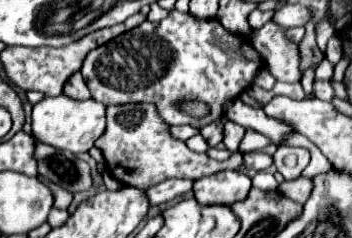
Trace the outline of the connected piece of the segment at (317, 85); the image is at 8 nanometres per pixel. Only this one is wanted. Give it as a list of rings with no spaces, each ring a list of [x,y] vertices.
[[[315,80],[313,82],[313,94],[315,94],[315,98],[329,102],[333,98],[333,88],[331,88],[329,80]]]

